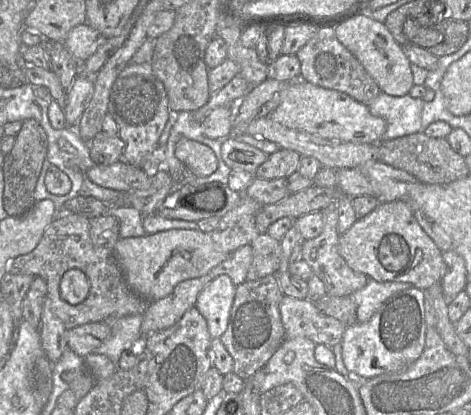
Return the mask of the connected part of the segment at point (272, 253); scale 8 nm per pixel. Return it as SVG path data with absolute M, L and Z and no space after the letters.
M268 233L259 234L249 245L253 257L246 274L246 281L253 281L270 274L275 274L281 259L281 243Z

